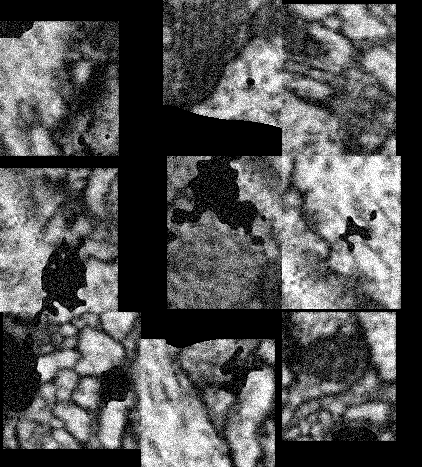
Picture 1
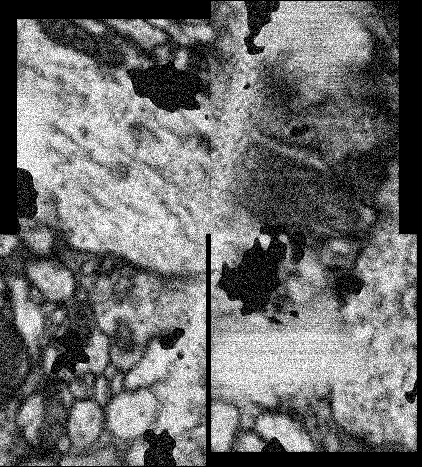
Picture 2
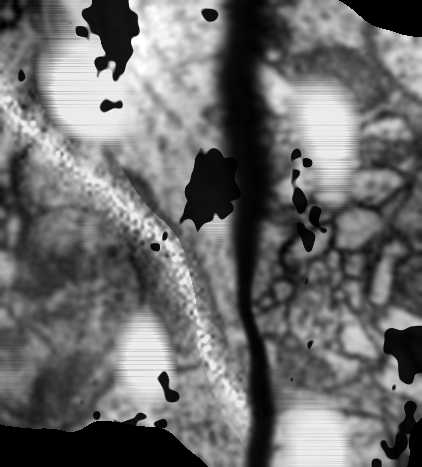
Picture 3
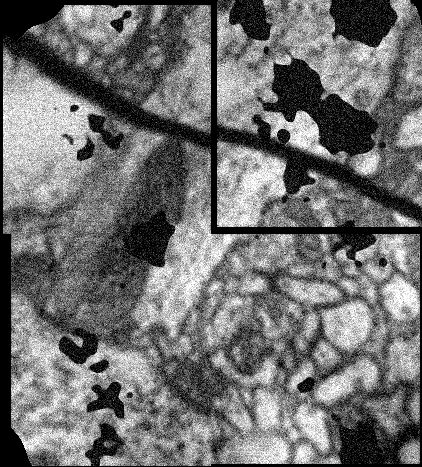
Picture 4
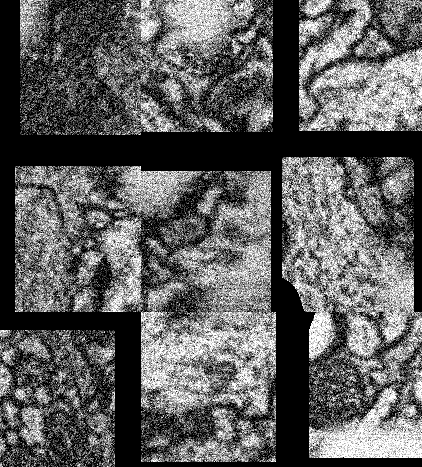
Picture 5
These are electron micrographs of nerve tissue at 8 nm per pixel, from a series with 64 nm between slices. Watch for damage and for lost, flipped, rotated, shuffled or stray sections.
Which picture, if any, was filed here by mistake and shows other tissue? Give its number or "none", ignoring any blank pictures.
none

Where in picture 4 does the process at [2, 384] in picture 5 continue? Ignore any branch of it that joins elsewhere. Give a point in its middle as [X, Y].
[398, 297]

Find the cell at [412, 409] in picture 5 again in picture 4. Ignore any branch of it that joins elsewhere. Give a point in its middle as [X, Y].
[327, 359]

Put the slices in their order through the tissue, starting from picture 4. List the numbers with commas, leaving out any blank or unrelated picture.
4, 2, 3, 1, 5

